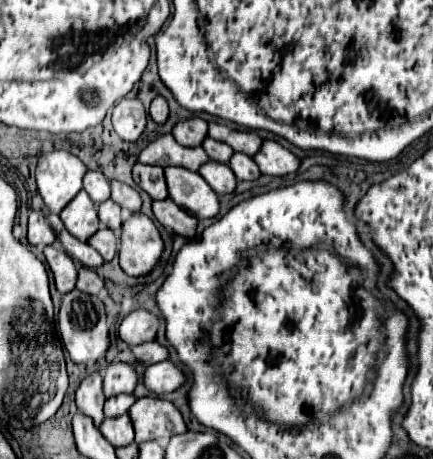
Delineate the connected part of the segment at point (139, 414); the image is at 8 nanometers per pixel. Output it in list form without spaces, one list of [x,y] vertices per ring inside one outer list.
[[[142,397],[130,407],[130,417],[136,431],[136,443],[156,439],[166,443],[172,435],[186,433],[186,423],[178,407],[166,399]]]

